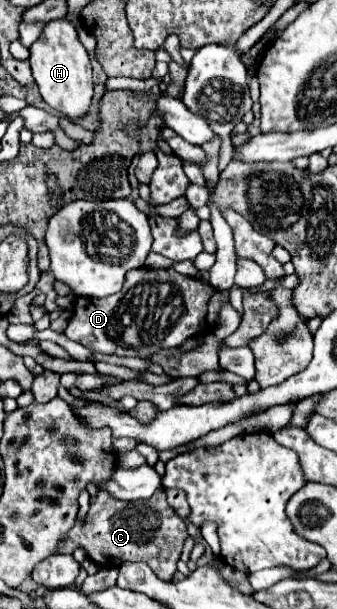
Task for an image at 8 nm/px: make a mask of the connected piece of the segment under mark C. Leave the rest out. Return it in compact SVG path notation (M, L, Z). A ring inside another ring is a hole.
M102 490L94 500L90 500L86 524L76 524L68 532L58 548L58 554L72 554L78 546L82 546L88 558L100 568L116 568L124 562L146 562L148 566L152 566L160 580L172 580L186 538L186 522L170 508L164 490L158 490L148 500L136 502L116 500Z

